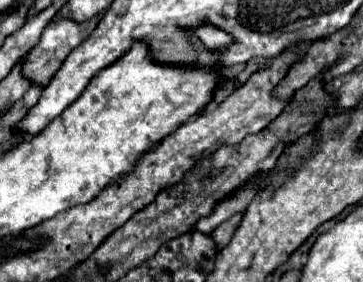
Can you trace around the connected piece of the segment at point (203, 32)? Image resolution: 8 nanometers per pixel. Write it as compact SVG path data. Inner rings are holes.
M201 24L193 30L193 34L201 40L201 44L209 50L209 52L217 52L218 50L223 50L227 46L231 46L233 38L231 34L219 30L217 26L213 24Z

